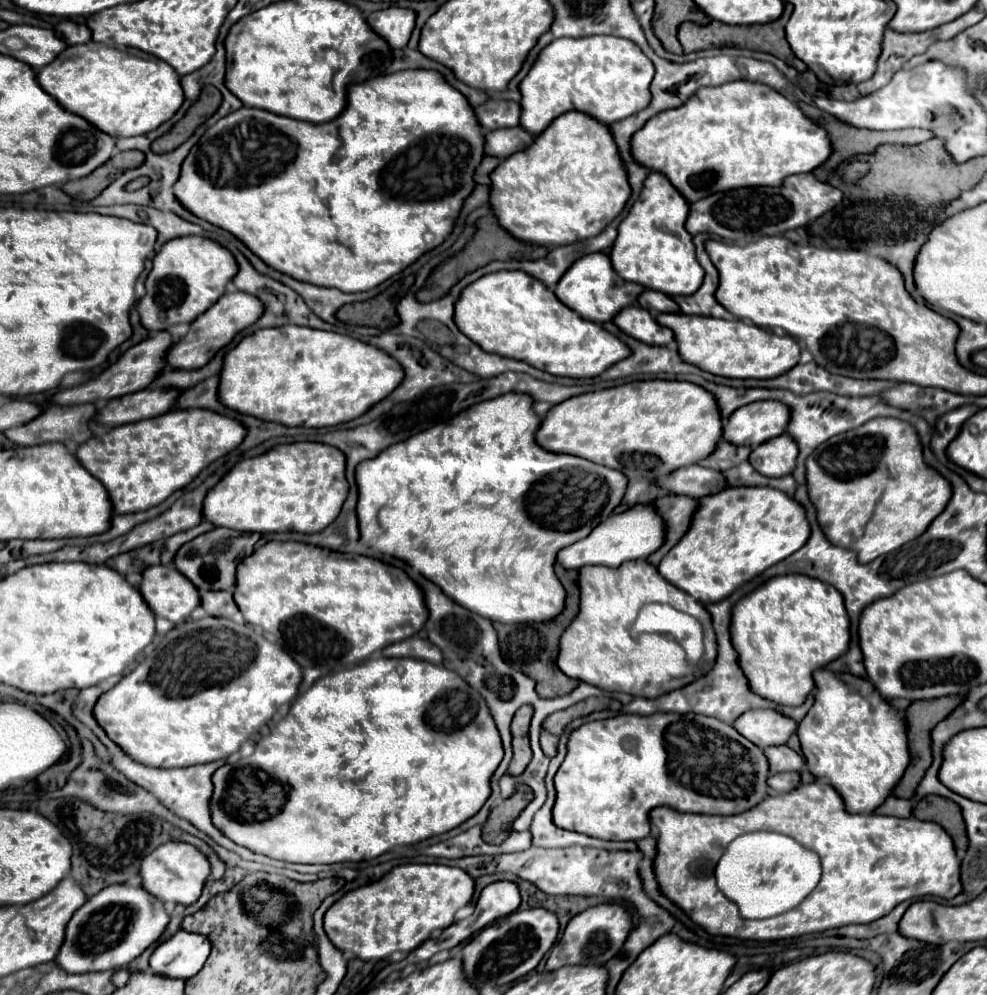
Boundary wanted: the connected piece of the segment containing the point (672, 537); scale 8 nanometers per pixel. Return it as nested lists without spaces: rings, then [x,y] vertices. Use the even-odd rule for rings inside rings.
[[[670,494],[670,496],[664,496],[660,500],[654,502],[654,506],[658,508],[658,512],[662,514],[662,518],[666,520],[668,524],[668,530],[666,530],[666,542],[664,546],[654,552],[652,556],[648,556],[646,560],[650,564],[660,564],[664,554],[676,546],[680,542],[680,538],[686,534],[686,530],[690,528],[690,522],[692,522],[692,516],[696,512],[696,508],[700,506],[700,500],[696,498],[690,498],[690,496],[676,496],[676,494]]]

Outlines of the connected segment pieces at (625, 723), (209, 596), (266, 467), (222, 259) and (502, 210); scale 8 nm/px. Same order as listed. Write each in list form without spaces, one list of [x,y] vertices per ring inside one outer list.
[[[668,712],[668,714],[652,714],[652,716],[620,714],[614,718],[606,718],[606,720],[586,722],[570,734],[568,754],[566,754],[560,770],[554,776],[556,802],[554,802],[552,816],[554,816],[556,826],[560,826],[564,830],[586,834],[586,836],[594,836],[600,840],[642,840],[650,834],[650,810],[656,806],[672,806],[678,812],[692,812],[692,814],[742,814],[742,812],[754,808],[768,796],[768,784],[766,784],[768,772],[770,772],[768,760],[766,760],[762,748],[754,746],[748,738],[738,734],[732,724],[726,724],[718,718],[702,716],[702,714],[694,714],[694,712],[688,712],[688,714]]]
[[[204,592],[202,594],[202,608],[212,616],[224,616],[232,618],[238,612],[238,606],[234,602],[234,592]]]
[[[292,442],[278,444],[266,454],[248,458],[236,464],[204,498],[204,518],[214,526],[236,528],[242,532],[304,532],[314,534],[332,524],[348,496],[346,480],[346,456],[328,444],[320,442]]]
[[[204,236],[168,240],[154,256],[154,268],[146,280],[146,296],[138,304],[142,326],[166,330],[174,324],[190,324],[224,294],[226,284],[238,274],[234,256],[218,242]]]
[[[584,112],[558,116],[530,148],[512,154],[492,172],[492,208],[500,224],[518,240],[540,246],[562,246],[600,234],[624,208],[632,190],[628,172],[612,138],[610,126]]]

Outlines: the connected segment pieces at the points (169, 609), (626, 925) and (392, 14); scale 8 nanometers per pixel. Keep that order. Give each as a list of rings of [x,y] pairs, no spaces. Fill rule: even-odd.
[[[174,564],[144,570],[142,582],[140,582],[140,592],[142,592],[144,600],[148,602],[148,606],[152,608],[152,612],[156,616],[162,616],[158,618],[166,618],[166,620],[170,620],[174,624],[182,624],[192,614],[192,610],[200,604],[198,588],[182,572],[176,572]]]
[[[598,904],[586,908],[568,922],[562,940],[552,948],[546,960],[546,970],[556,970],[566,964],[606,964],[612,956],[618,954],[630,930],[632,930],[632,914],[624,906]]]
[[[386,8],[368,16],[368,24],[392,44],[392,48],[404,48],[410,40],[416,22],[416,12],[410,8]]]

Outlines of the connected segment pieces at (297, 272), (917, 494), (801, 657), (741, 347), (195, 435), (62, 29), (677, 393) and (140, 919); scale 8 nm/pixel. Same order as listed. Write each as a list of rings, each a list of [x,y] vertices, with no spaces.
[[[402,70],[396,74],[386,74],[360,84],[352,84],[348,88],[346,110],[336,120],[330,120],[326,124],[302,122],[248,106],[224,116],[210,130],[206,130],[196,148],[192,148],[192,154],[188,154],[188,158],[184,160],[180,180],[174,184],[174,194],[198,218],[208,220],[210,224],[220,226],[240,238],[268,266],[280,272],[288,272],[288,276],[296,276],[296,280],[304,280],[310,284],[340,288],[342,292],[364,292],[402,272],[422,254],[434,250],[450,236],[456,218],[464,206],[464,200],[472,194],[476,186],[474,174],[484,156],[486,152],[482,126],[466,96],[452,88],[438,70]]]
[[[874,418],[820,444],[806,460],[806,480],[824,534],[832,544],[854,550],[862,564],[918,538],[952,498],[950,482],[924,462],[922,444],[914,426],[898,418]]]
[[[788,574],[772,578],[734,606],[730,634],[752,690],[778,704],[800,706],[816,688],[812,672],[848,650],[850,618],[836,588],[804,574]]]
[[[658,314],[662,326],[674,330],[678,352],[688,362],[710,374],[726,378],[776,378],[800,362],[800,344],[792,336],[776,336],[742,320],[722,320],[712,316]]]
[[[174,408],[158,418],[122,424],[92,436],[78,448],[78,460],[108,490],[114,512],[148,510],[190,484],[210,462],[232,452],[246,436],[246,426],[206,408]]]
[[[64,20],[56,26],[56,32],[60,32],[60,36],[64,36],[64,42],[68,46],[72,44],[86,44],[92,40],[92,32],[88,30],[88,26],[84,24],[76,24],[72,20]]]
[[[678,380],[630,382],[620,388],[574,396],[572,400],[554,406],[542,420],[536,432],[536,442],[550,452],[574,454],[594,464],[620,470],[628,478],[660,480],[670,476],[678,468],[708,458],[716,450],[716,444],[722,438],[722,416],[716,404],[718,402],[712,392],[692,382],[678,382]]]
[[[110,884],[76,910],[66,926],[66,940],[56,962],[72,974],[100,972],[128,966],[148,946],[152,946],[170,922],[170,914],[162,900],[146,892],[142,886]]]

